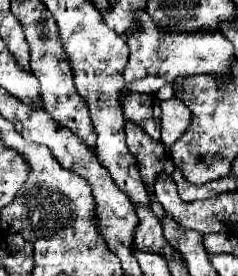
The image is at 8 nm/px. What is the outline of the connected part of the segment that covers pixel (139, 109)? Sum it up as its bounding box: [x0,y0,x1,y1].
[123,93,161,141]

